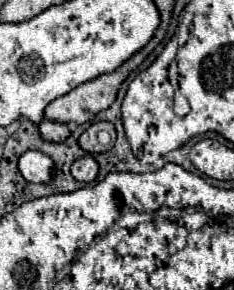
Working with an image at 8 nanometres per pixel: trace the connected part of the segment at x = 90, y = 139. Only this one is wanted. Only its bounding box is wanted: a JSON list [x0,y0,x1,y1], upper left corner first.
[78,122,116,154]

